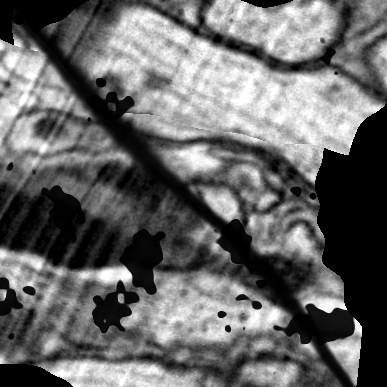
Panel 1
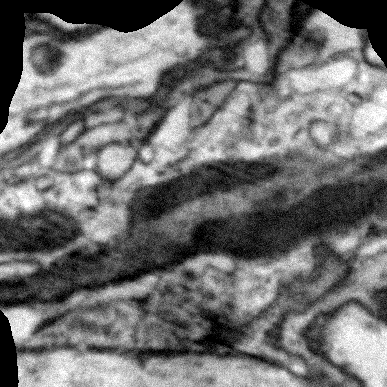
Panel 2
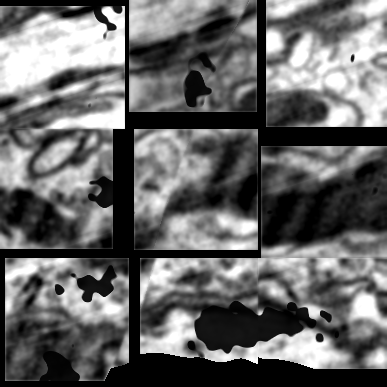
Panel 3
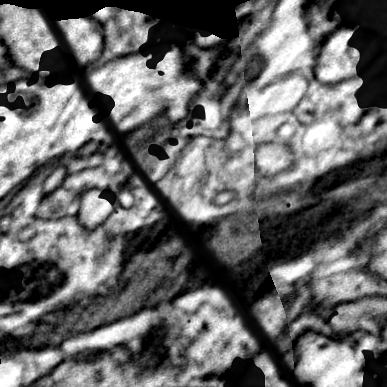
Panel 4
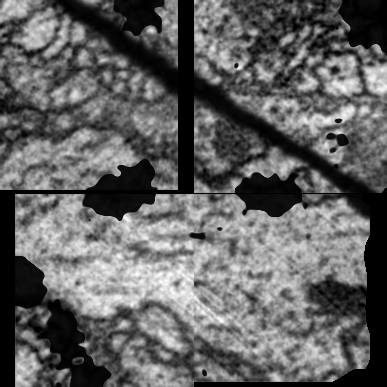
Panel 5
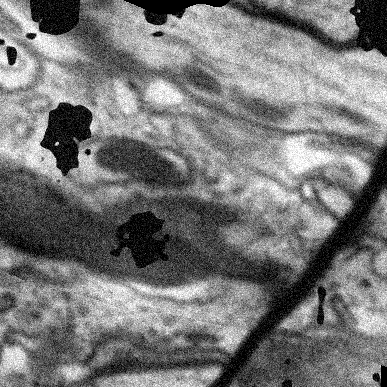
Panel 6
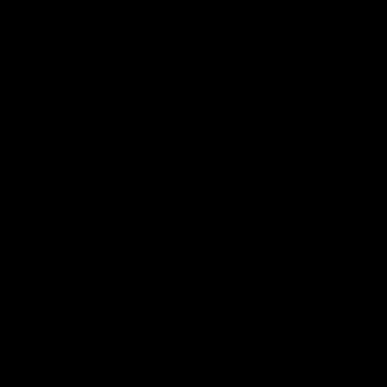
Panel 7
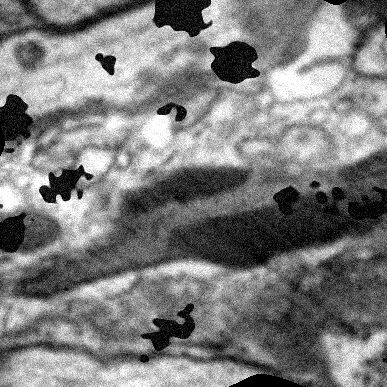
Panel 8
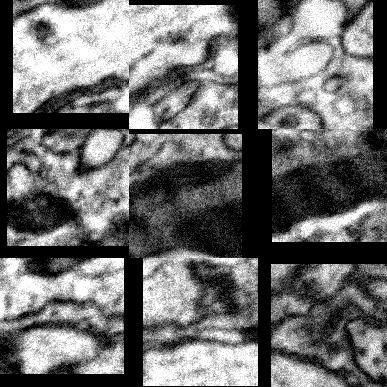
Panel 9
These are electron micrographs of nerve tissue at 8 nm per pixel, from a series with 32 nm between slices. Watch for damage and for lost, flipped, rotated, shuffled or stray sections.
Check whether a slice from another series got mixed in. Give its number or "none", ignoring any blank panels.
5

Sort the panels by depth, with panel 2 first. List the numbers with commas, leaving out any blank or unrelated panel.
2, 4, 8, 9, 1, 6, 3

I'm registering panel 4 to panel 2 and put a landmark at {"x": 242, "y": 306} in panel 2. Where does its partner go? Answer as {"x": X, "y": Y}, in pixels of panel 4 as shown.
{"x": 235, "y": 340}

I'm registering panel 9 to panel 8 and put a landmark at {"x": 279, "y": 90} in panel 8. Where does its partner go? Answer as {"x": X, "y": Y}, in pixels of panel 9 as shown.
{"x": 265, "y": 73}

